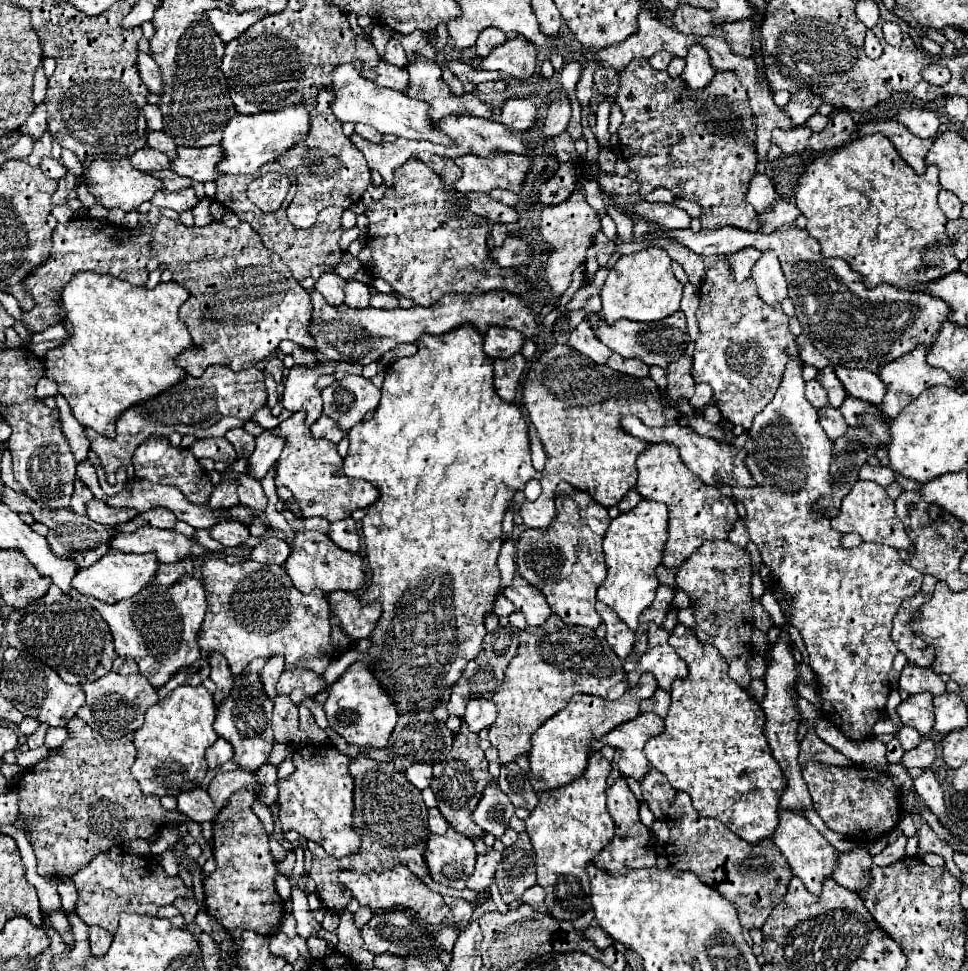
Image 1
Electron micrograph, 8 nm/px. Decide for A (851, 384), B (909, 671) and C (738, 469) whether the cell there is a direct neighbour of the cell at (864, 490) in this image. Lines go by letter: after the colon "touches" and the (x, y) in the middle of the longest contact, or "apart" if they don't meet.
A: apart
B: apart
C: apart

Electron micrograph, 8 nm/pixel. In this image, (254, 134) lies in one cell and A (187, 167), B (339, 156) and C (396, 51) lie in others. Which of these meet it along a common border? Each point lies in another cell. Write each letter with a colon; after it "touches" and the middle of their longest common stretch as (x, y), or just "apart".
A: touches (218, 160)
B: touches (296, 142)
C: apart

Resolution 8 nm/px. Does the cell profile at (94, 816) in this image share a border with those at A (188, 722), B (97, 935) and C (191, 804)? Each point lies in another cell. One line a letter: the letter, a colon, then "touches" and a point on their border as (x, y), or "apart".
A: touches (135, 778)
B: apart
C: touches (183, 813)

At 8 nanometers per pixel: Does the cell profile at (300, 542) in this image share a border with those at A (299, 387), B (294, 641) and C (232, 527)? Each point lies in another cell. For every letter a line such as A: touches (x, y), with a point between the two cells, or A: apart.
A: apart
B: touches (297, 588)
C: apart

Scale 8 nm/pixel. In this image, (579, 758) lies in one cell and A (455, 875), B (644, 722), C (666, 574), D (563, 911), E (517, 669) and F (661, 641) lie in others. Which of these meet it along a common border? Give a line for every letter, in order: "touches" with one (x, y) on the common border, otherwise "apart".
A: apart
B: touches (621, 723)
C: apart
D: touches (573, 779)
E: touches (565, 707)
F: touches (640, 678)

